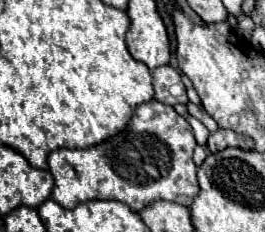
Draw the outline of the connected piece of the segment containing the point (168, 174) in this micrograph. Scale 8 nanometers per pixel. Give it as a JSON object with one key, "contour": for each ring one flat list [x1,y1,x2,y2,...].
{"contour":[[151,101,135,109,129,127,101,145,89,149,57,149,49,155,49,171,55,179,53,199,73,209,93,199,127,203,135,213,163,199,189,207,199,193,193,149,197,141,185,117,171,105]]}

